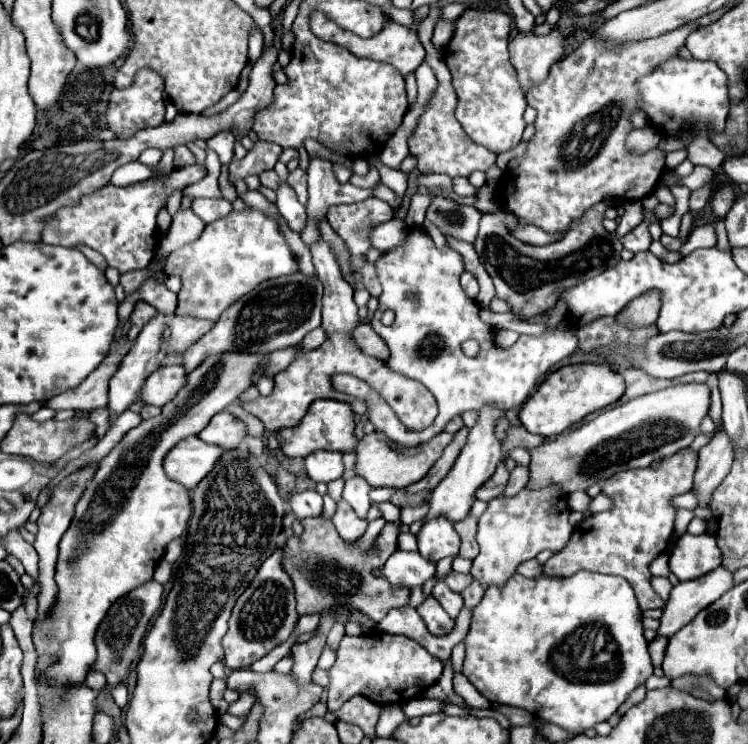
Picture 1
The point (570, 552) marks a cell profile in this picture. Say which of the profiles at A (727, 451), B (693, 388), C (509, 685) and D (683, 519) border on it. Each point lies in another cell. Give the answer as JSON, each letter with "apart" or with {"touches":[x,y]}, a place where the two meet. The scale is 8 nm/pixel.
{"A":{"touches":[696,469]},"B":{"touches":[646,465]},"C":{"touches":[606,574]},"D":{"touches":[673,524]}}

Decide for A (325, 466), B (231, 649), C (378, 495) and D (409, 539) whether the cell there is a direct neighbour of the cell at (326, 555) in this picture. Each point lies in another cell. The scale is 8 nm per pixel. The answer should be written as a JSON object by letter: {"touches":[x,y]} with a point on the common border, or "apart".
{"A":"apart","B":{"touches":[287,571]},"C":"apart","D":{"touches":[396,540]}}

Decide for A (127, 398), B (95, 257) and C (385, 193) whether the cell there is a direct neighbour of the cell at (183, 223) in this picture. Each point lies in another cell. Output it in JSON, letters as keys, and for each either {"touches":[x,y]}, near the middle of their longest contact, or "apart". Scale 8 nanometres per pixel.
{"A":"apart","B":"apart","C":"apart"}

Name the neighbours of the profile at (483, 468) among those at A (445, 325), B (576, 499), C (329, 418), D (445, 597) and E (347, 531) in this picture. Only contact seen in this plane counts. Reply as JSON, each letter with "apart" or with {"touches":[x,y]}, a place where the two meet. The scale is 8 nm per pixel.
{"A":{"touches":[492,406]},"B":"apart","C":"apart","D":"apart","E":"apart"}

